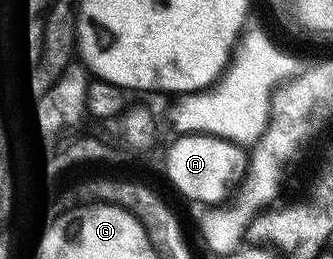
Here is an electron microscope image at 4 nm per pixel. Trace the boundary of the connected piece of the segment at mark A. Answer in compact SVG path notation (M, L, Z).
M181 134L176 137L170 148L167 148L168 165L165 172L171 176L171 185L174 189L186 195L189 202L198 200L201 204L217 204L220 200L228 201L234 195L235 189L245 179L247 167L247 152L242 145L233 144L218 136L198 136L196 134Z

